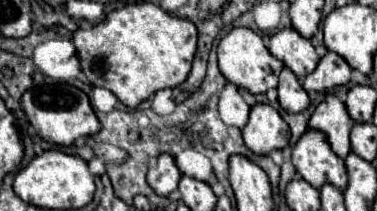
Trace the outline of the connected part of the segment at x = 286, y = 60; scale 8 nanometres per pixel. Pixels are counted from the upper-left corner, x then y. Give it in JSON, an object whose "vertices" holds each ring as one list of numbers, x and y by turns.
{"vertices":[[283,29,271,35,269,53,279,61,283,61,283,65,291,69,299,79,315,71,319,63,319,57,311,41,301,37,295,29]]}

